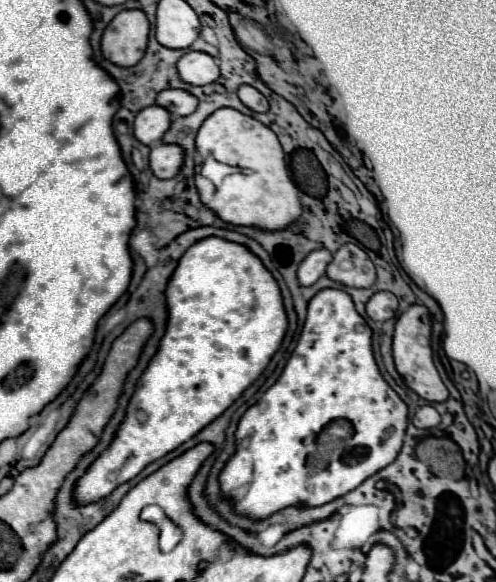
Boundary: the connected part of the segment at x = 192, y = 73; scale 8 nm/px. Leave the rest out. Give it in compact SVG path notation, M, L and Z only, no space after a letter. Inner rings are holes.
M189 50L179 58L177 74L185 84L205 86L219 80L219 66L209 54Z

